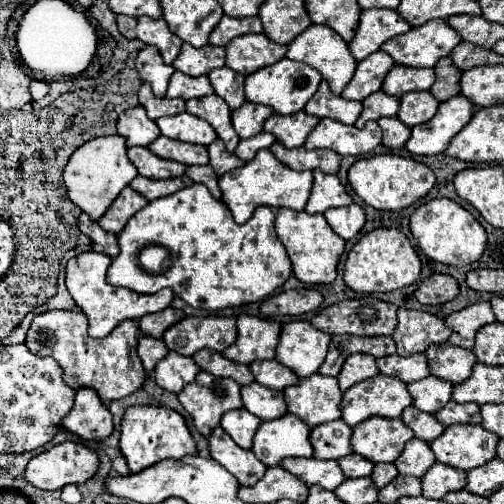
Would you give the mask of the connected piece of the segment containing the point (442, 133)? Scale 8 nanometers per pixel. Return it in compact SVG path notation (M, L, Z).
M458 94L450 98L438 106L438 112L430 122L412 128L412 136L406 142L408 152L420 156L442 154L448 148L450 140L460 132L462 126L470 122L472 116L474 104L466 96Z

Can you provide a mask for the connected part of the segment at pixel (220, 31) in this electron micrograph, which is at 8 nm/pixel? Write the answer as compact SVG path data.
M222 16L220 24L216 24L216 28L210 34L210 44L214 46L226 46L232 38L242 36L242 34L250 34L250 32L262 32L262 22L258 16L252 18L230 18L230 16Z

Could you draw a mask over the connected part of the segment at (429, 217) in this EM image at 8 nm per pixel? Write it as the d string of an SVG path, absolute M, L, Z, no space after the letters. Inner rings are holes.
M436 198L420 204L410 216L410 230L428 258L450 266L468 266L480 260L486 248L486 230L482 228L482 224L450 198Z

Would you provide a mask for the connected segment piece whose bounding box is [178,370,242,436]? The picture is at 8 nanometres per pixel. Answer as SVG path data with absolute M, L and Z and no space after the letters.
M204 370L192 384L184 386L178 400L202 436L210 436L224 412L242 406L240 386L232 378L218 378Z

